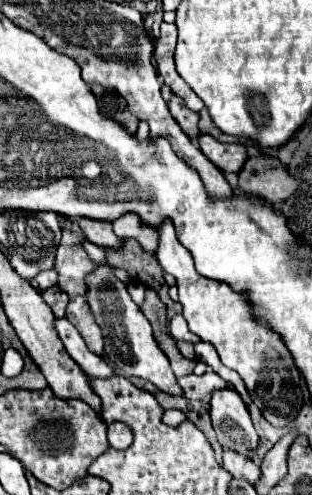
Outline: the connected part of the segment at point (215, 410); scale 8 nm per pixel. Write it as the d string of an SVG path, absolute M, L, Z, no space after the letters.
M220 389L210 399L210 419L216 437L224 449L232 449L250 457L258 443L258 433L252 425L250 413L234 389Z

